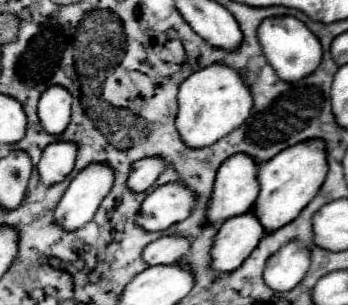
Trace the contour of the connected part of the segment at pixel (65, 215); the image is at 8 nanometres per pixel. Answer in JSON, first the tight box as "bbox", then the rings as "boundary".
{"bbox":[54,164,114,232],"boundary":[[[90,164],[68,186],[62,200],[54,210],[54,220],[68,232],[74,232],[88,224],[102,198],[108,194],[114,182],[114,172],[106,164]]]}

